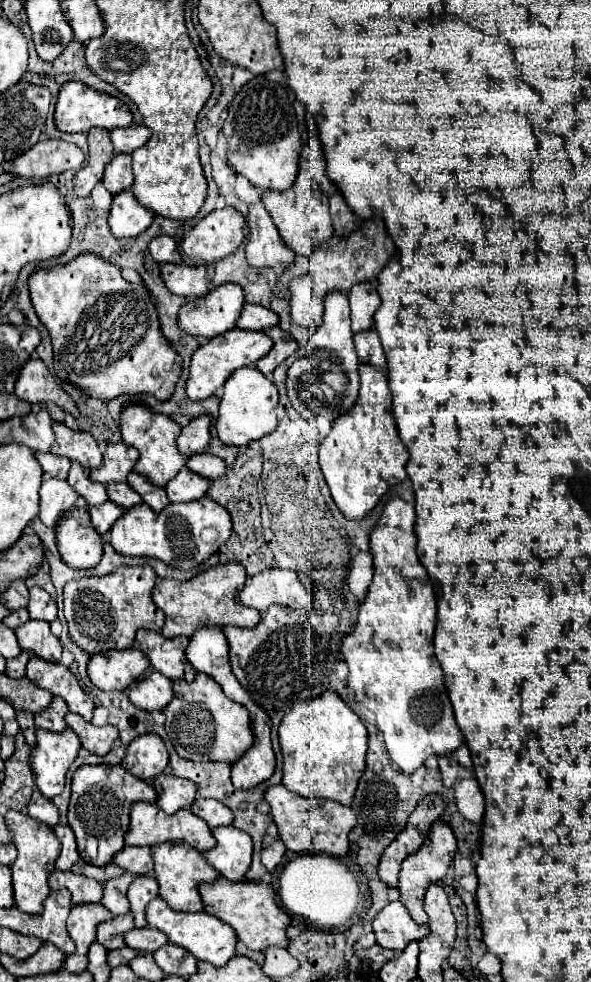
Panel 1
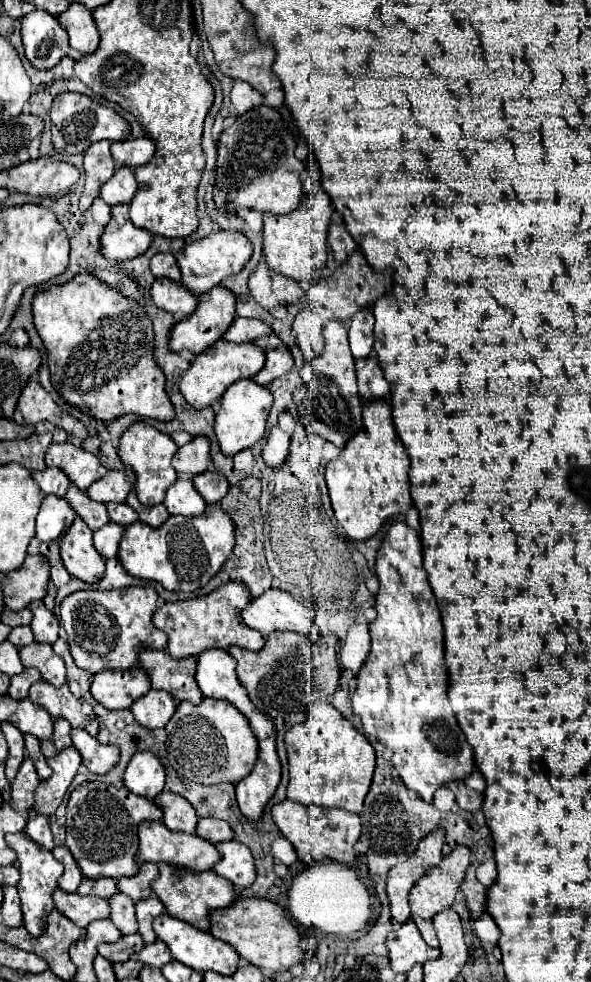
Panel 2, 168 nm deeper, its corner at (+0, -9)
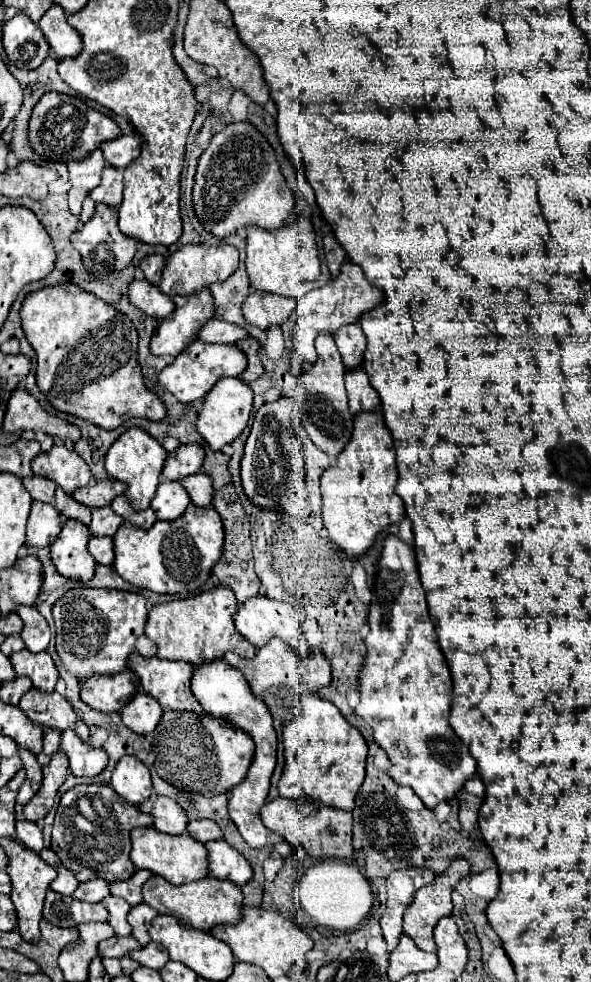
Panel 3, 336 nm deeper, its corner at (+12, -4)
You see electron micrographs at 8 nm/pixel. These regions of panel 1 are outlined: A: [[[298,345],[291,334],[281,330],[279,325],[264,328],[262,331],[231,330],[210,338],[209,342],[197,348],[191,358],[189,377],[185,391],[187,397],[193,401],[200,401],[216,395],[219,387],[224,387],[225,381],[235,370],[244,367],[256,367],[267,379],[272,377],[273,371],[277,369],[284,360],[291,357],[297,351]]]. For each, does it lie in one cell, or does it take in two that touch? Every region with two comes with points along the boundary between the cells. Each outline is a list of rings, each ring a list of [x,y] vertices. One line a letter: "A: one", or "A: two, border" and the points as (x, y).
A: two, border (261, 331), (270, 339), (272, 345), (270, 350), (255, 363), (256, 366)

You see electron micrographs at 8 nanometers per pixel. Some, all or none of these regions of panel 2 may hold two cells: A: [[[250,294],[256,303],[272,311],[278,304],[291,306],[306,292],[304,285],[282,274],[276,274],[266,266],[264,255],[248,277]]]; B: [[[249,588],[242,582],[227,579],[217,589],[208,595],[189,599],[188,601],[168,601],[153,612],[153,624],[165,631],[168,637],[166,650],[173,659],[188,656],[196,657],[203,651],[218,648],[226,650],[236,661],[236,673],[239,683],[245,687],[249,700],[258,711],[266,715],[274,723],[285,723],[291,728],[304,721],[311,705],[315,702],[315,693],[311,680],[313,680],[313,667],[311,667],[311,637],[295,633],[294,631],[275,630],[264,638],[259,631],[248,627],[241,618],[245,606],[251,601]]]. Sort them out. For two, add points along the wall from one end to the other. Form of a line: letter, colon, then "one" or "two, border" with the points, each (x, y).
A: one
B: two, border (266, 638), (258, 650), (246, 649), (236, 645), (231, 645), (226, 650)

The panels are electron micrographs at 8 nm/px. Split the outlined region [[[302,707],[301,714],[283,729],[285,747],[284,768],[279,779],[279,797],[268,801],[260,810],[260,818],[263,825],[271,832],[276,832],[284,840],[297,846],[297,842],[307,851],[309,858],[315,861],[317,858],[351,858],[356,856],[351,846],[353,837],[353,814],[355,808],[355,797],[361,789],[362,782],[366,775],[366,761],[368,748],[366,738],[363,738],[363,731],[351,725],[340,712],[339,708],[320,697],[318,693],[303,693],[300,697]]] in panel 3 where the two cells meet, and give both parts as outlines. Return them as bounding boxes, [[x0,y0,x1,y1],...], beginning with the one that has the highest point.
[[278,693,368,811],[260,795,356,861]]

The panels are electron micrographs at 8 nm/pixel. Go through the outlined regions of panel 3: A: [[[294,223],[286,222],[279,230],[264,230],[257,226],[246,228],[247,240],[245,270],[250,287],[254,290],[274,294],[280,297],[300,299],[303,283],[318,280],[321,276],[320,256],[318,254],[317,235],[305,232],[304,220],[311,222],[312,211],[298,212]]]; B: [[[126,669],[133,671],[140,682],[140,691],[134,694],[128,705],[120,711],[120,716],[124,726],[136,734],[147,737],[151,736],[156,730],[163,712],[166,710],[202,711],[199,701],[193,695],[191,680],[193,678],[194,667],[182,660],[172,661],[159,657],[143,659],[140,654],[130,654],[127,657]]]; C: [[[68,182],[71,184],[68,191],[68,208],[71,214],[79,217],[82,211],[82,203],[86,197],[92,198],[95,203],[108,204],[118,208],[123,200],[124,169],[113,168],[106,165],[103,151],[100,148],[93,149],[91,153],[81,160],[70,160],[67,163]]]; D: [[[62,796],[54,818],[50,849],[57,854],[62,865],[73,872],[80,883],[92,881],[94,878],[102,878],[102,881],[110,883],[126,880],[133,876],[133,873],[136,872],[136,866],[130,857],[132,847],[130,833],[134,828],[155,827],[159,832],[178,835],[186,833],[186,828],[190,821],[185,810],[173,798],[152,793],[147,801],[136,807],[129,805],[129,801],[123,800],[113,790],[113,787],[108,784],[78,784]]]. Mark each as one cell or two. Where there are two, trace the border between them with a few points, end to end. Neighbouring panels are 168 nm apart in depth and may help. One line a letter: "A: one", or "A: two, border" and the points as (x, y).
A: one
B: two, border (140, 690), (148, 693), (164, 710)
C: two, border (106, 165), (103, 168), (100, 181), (88, 194), (89, 196)
D: two, border (137, 807), (152, 817), (154, 826)

